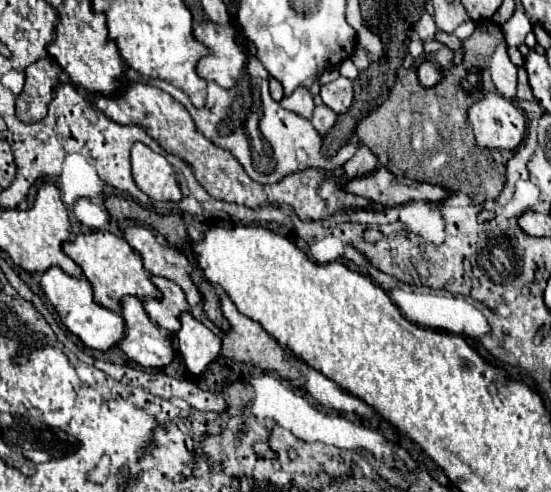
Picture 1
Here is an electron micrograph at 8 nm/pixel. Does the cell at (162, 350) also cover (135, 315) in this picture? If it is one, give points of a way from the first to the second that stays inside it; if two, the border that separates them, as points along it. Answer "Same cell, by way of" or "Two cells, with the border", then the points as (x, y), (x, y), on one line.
Same cell, by way of (160, 344)

